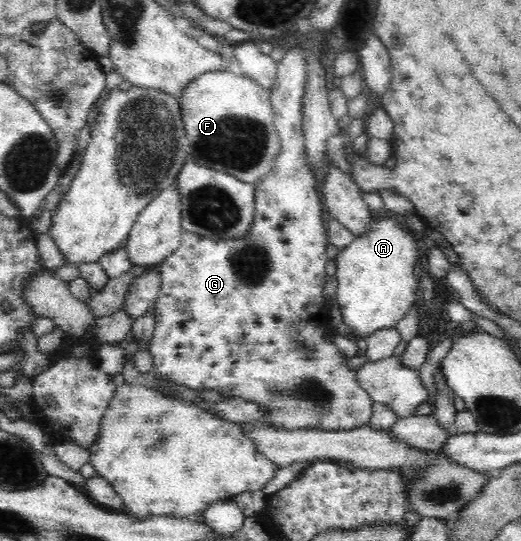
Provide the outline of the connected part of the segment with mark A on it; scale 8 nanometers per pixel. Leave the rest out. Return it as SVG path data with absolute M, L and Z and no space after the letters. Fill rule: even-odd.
M393 213L373 216L367 234L354 238L341 250L335 262L338 281L337 301L344 323L355 336L366 338L380 328L395 327L414 306L418 297L418 282L415 268L419 261L419 236L412 234Z

